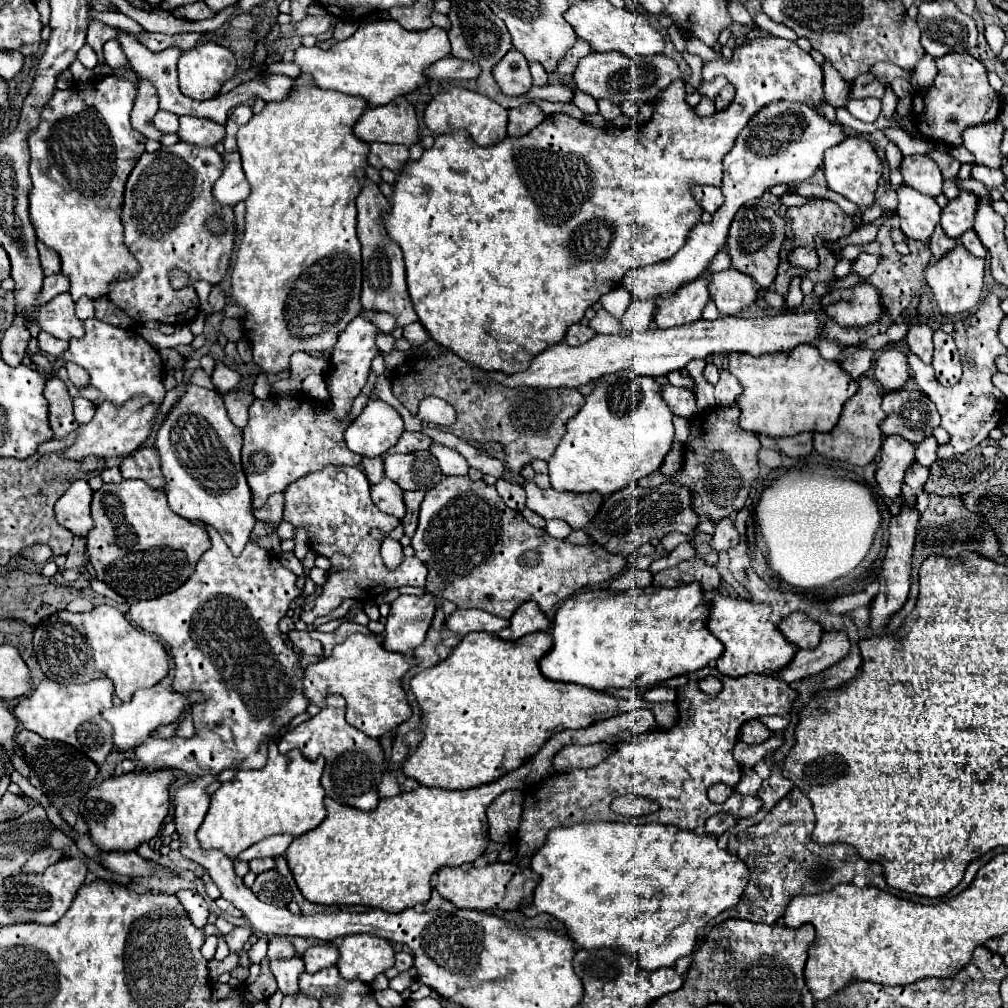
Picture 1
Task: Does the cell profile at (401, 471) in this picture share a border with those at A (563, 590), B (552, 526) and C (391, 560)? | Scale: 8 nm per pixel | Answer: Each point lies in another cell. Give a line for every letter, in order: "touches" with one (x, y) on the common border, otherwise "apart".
A: touches (435, 485)
B: apart
C: apart

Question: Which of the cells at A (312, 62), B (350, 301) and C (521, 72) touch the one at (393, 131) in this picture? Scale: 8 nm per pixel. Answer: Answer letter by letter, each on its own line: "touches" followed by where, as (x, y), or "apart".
A: touches (386, 103)
B: touches (352, 129)
C: apart

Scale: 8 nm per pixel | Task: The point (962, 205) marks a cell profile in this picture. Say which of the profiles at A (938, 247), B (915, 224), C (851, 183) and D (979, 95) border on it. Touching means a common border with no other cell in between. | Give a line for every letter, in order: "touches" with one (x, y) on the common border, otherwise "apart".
A: touches (946, 234)
B: touches (939, 216)
C: apart
D: apart

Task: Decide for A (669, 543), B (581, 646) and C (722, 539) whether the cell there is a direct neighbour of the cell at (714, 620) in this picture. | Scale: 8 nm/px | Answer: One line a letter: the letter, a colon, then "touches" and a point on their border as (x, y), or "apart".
A: apart
B: touches (713, 633)
C: apart

